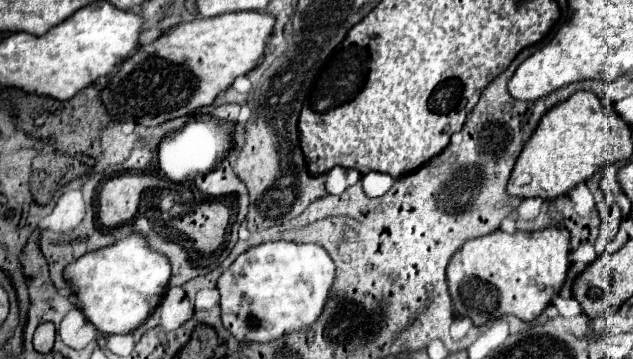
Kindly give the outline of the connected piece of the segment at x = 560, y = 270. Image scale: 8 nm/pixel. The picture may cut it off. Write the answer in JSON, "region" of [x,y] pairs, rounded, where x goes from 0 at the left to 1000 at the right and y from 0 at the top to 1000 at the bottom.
{"region":[[[866,635],[856,646],[812,646],[799,652],[784,641],[771,657],[736,674],[708,735],[708,813],[724,880],[742,880],[749,908],[765,908],[799,875],[821,886],[825,897],[844,897],[853,869],[885,819],[894,758],[900,747],[900,652],[891,635]]]}

